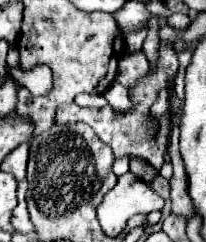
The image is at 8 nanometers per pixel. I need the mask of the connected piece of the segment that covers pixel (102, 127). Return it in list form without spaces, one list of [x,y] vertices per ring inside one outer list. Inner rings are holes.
[[[160,42],[160,52],[154,70],[150,68],[146,76],[142,76],[136,86],[128,88],[132,106],[128,110],[104,108],[82,108],[78,104],[68,104],[66,108],[58,108],[56,122],[86,122],[94,128],[100,140],[108,144],[116,158],[140,158],[154,166],[156,170],[162,168],[164,156],[168,150],[168,136],[172,130],[172,110],[170,110],[170,96],[174,92],[174,78],[178,76],[178,56],[172,44]]]

